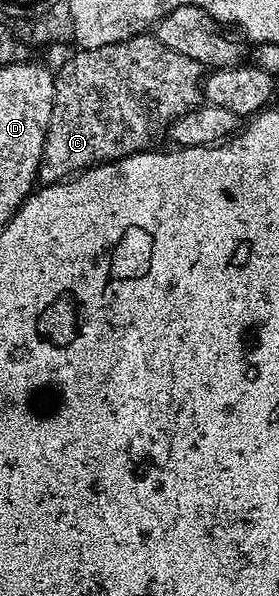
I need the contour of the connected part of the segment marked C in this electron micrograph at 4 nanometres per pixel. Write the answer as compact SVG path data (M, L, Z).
M154 34L76 53L62 61L63 69L55 77L53 114L37 177L40 185L58 184L96 164L150 149L155 132L162 133L172 120L201 104L203 65L169 50Z

